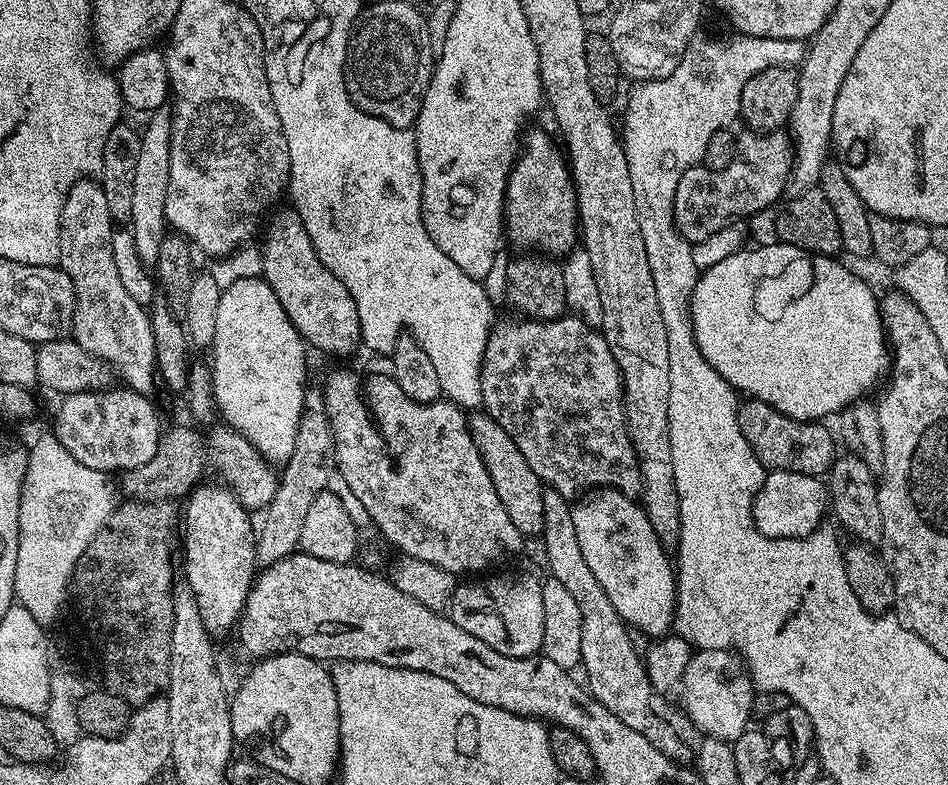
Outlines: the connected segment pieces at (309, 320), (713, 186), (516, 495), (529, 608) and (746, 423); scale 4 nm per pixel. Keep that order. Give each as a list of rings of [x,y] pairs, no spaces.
[[[284,207],[271,213],[268,229],[267,224],[263,229],[264,244],[260,254],[262,278],[270,290],[278,294],[282,310],[286,310],[305,345],[312,347],[313,344],[328,356],[348,356],[362,344],[354,298],[350,298],[350,290],[346,290],[346,286],[342,286],[342,282],[338,282],[338,278],[322,266],[314,250],[314,242],[310,242],[310,234],[306,234],[306,226],[295,208]]]
[[[744,130],[736,137],[736,153],[734,162],[722,170],[712,170],[703,166],[697,166],[686,170],[682,174],[682,182],[678,182],[678,190],[674,194],[674,222],[676,231],[694,245],[702,242],[702,238],[710,238],[710,234],[722,230],[722,226],[733,222],[743,221],[750,218],[756,212],[764,212],[773,207],[772,203],[779,198],[790,184],[792,175],[792,158],[794,149],[792,137],[787,131],[759,133]]]
[[[476,410],[468,416],[468,429],[474,438],[474,446],[478,446],[478,454],[482,454],[482,462],[486,466],[486,474],[490,474],[490,482],[494,482],[494,490],[498,494],[498,502],[506,509],[510,522],[520,531],[521,536],[539,537],[544,530],[544,501],[545,485],[541,484],[538,474],[530,470],[526,458],[522,458],[522,450],[514,446],[514,440],[494,418],[490,418],[483,410]]]
[[[488,576],[483,578],[468,578],[465,582],[457,583],[450,615],[455,624],[462,626],[466,634],[474,634],[474,638],[482,638],[486,646],[498,650],[498,654],[510,658],[526,658],[537,655],[542,649],[542,618],[546,618],[542,611],[542,583],[532,576]]]
[[[745,399],[738,412],[738,426],[742,438],[750,442],[750,450],[765,469],[823,477],[838,455],[838,444],[831,427],[824,422],[795,420],[761,400]]]

